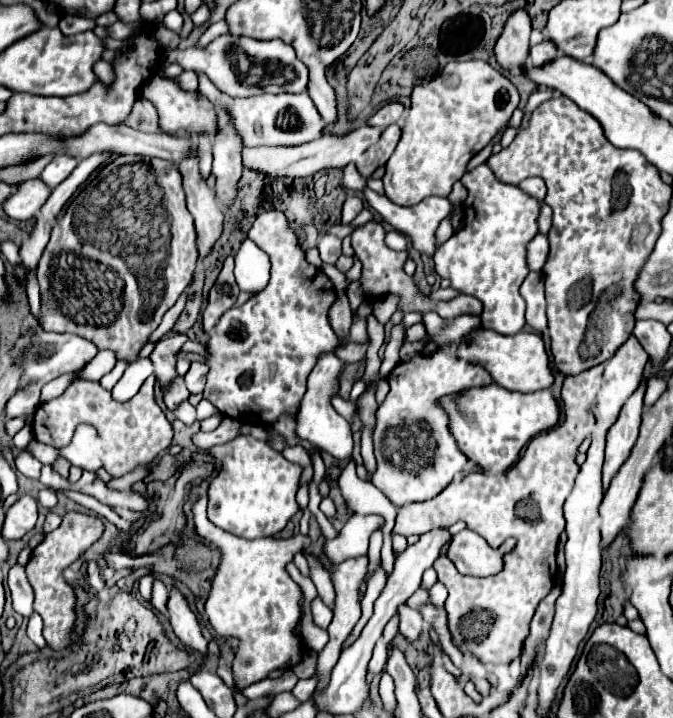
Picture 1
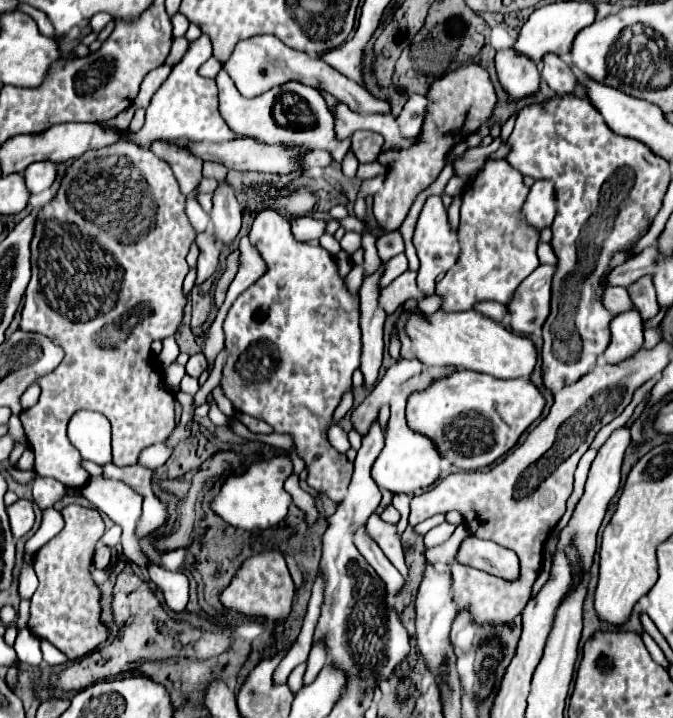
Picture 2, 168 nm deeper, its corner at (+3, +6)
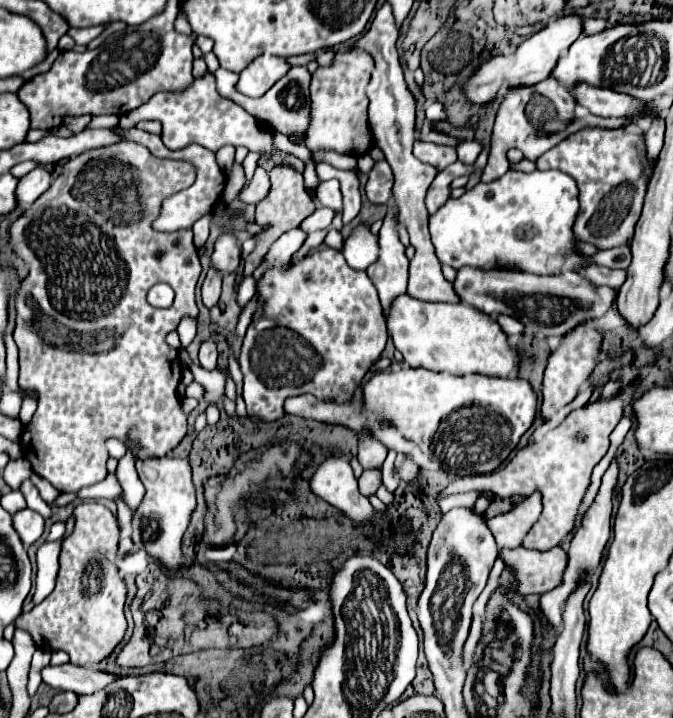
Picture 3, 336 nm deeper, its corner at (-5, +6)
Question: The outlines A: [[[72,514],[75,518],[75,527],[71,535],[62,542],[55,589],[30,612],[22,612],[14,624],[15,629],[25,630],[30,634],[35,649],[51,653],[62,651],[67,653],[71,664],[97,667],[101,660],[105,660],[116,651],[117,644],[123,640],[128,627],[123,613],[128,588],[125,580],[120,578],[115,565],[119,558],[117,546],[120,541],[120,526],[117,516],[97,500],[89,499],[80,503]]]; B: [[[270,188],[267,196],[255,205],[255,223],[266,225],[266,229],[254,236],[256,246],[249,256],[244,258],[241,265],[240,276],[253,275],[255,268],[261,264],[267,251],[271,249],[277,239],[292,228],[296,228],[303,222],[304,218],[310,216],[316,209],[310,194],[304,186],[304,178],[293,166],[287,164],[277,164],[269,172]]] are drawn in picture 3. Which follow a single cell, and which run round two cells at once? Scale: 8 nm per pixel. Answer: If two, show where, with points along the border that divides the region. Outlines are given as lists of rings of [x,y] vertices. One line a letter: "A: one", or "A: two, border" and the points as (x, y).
A: one
B: one

